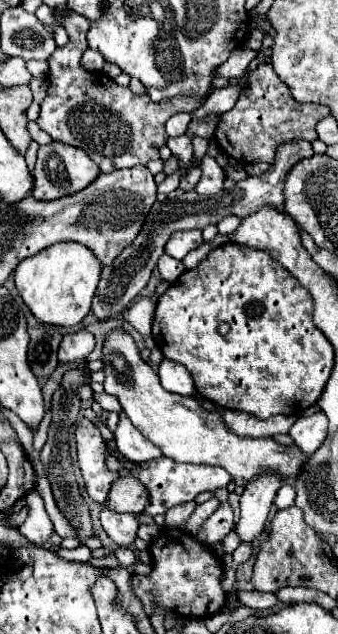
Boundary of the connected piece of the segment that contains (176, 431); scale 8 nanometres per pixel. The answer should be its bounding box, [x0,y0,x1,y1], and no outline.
[102,327,306,481]

